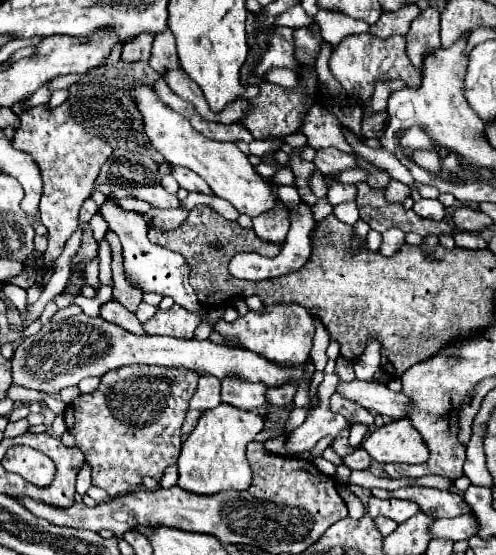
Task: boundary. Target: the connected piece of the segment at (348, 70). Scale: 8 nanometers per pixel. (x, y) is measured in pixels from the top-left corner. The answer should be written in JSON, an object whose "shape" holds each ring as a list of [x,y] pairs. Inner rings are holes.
{"shape":[[[353,34],[347,36],[339,46],[335,46],[329,70],[333,76],[343,84],[347,94],[351,94],[363,108],[369,104],[373,96],[375,82],[379,80],[405,80],[409,86],[417,86],[421,80],[421,72],[409,62],[405,52],[405,38],[403,36],[391,36],[391,38],[373,38],[373,34]]]}

